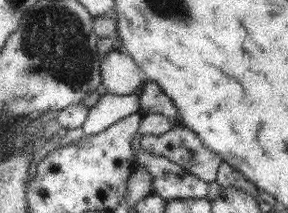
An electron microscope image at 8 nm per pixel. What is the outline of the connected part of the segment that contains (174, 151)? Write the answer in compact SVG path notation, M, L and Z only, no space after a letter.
M175 126L163 135L141 136L140 147L153 155L165 157L199 176L207 183L216 181L223 157L217 155L203 140L185 126Z

